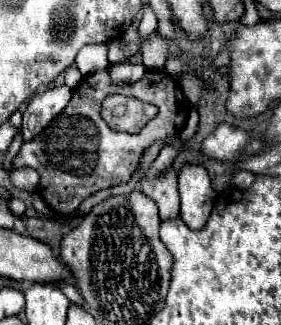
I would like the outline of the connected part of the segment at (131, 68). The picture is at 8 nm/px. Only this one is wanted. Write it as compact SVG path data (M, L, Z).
M125 61L125 63L111 63L107 67L107 73L109 73L111 81L115 81L115 83L133 83L133 81L141 79L145 71L147 71L145 65L129 63L129 61Z

